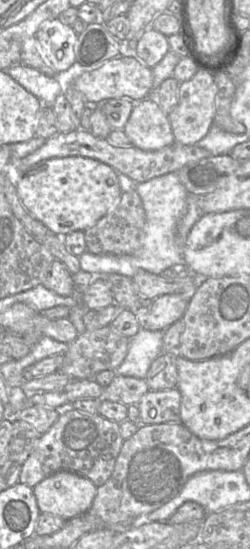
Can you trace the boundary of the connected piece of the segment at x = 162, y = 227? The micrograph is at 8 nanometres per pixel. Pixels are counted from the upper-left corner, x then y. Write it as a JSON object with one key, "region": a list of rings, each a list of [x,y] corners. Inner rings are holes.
{"region":[[[171,172],[148,181],[138,183],[135,191],[141,198],[145,211],[145,233],[141,249],[131,255],[96,255],[88,251],[78,258],[82,271],[92,274],[121,274],[132,278],[138,269],[160,275],[165,269],[184,264],[182,248],[177,240],[176,229],[180,218],[186,212],[188,192],[176,172]]]}

